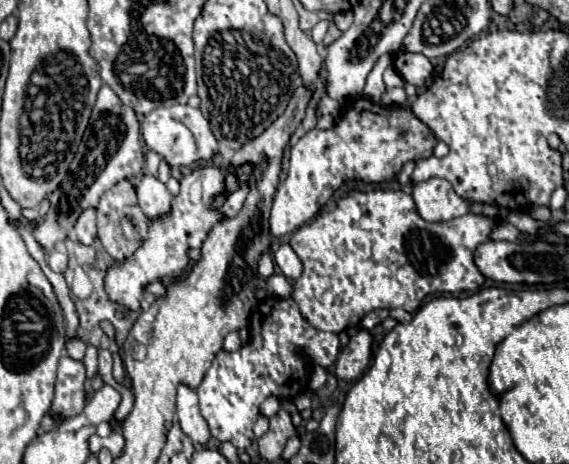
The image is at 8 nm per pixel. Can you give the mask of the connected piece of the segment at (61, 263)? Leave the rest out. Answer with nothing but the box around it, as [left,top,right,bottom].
[47,251,67,273]

